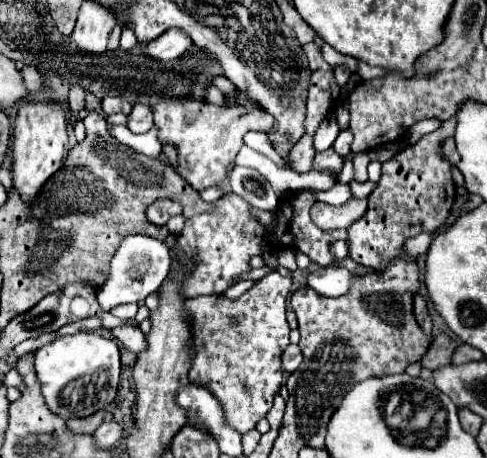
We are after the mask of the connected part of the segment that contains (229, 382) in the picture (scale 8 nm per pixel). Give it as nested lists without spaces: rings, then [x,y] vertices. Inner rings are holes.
[[[269,273],[239,299],[209,295],[185,301],[187,311],[193,315],[191,343],[197,349],[189,379],[217,395],[225,421],[239,433],[255,429],[273,407],[273,399],[281,389],[281,351],[289,345],[289,325],[285,319],[289,291],[289,277]]]

